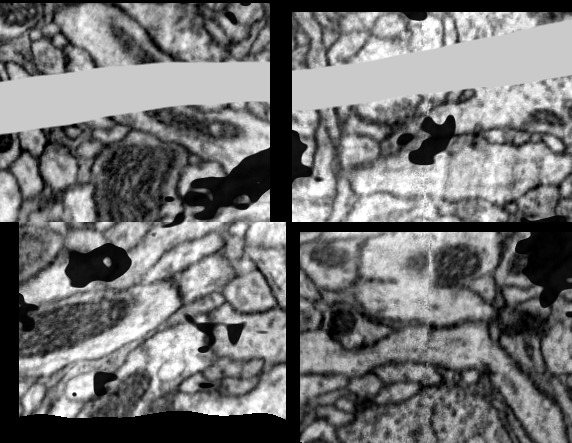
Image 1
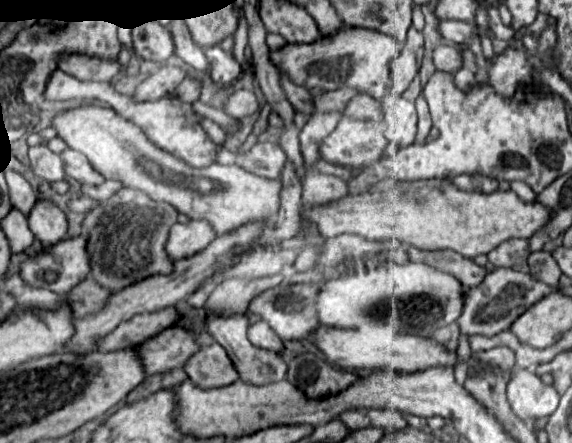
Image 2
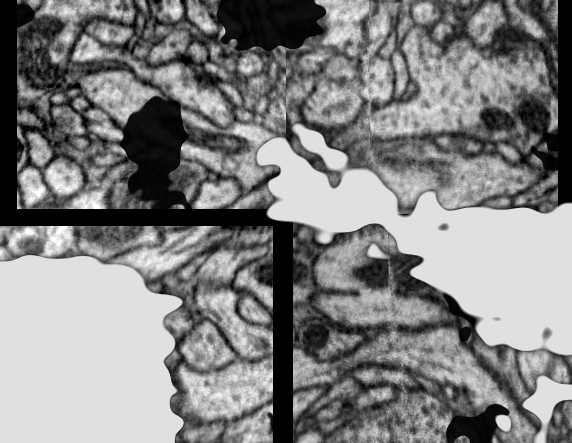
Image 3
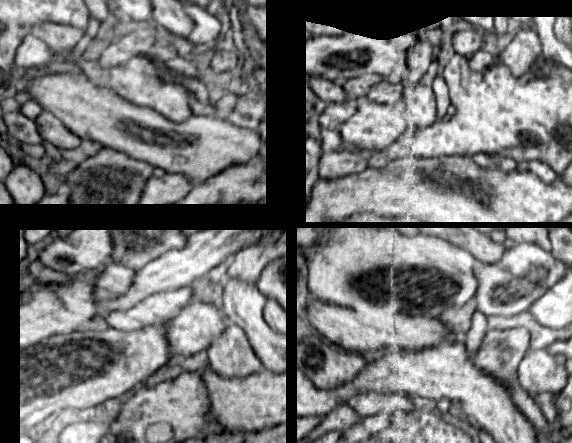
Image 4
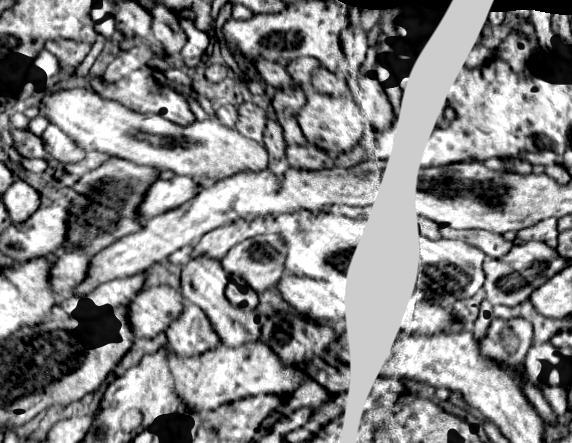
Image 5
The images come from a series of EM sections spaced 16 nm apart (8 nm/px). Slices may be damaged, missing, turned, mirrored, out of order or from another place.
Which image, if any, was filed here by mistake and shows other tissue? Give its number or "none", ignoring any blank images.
none

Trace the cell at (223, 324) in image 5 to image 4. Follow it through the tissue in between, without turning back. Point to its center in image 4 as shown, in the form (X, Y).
(245, 304)

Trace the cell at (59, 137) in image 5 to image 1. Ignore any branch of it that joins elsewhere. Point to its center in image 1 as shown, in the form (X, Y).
(79, 63)

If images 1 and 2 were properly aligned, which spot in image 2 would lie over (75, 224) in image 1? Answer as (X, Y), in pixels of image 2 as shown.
(30, 284)

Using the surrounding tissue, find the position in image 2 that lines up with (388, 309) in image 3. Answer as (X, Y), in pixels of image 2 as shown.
(387, 350)

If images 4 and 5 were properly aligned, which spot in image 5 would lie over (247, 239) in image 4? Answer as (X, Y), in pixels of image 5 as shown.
(218, 220)

